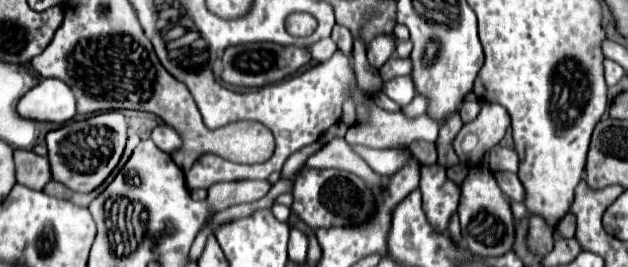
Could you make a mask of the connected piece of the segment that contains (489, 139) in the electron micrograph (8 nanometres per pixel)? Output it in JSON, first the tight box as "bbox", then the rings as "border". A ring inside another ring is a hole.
{"bbox":[453,101,509,167],"border":[[[479,101],[479,105],[481,105],[481,111],[479,111],[477,119],[471,123],[465,123],[463,129],[459,131],[459,135],[453,139],[453,149],[459,155],[461,163],[471,165],[471,167],[483,161],[485,153],[503,139],[507,127],[509,127],[509,113],[501,105],[489,103],[489,101]],[[467,133],[475,133],[479,137],[475,149],[471,149],[469,153],[463,151],[463,147],[461,147],[461,141]]]}

